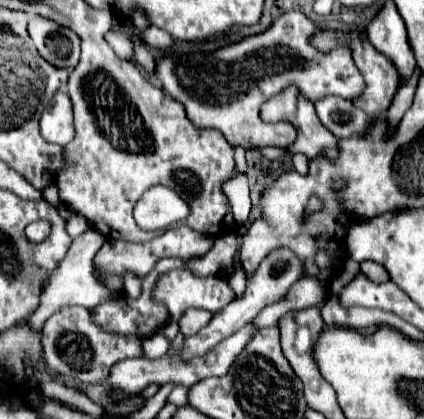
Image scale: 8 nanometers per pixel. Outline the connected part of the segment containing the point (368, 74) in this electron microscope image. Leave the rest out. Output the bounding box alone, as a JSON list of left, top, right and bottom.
[309,29,401,115]

